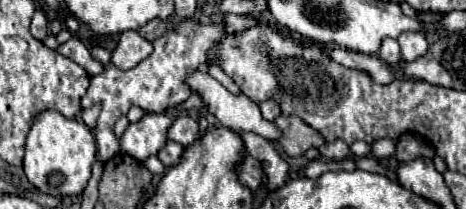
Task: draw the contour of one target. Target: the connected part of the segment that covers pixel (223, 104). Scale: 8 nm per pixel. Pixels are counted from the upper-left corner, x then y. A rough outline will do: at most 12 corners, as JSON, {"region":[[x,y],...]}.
{"region":[[209,73],[187,77],[207,111],[233,131],[277,141],[279,131],[259,105],[229,93]]}

